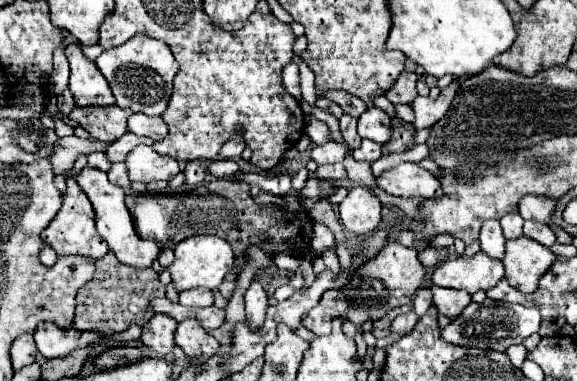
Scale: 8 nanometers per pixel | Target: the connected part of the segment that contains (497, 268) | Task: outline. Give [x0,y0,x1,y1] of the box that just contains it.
[432,252,504,294]

